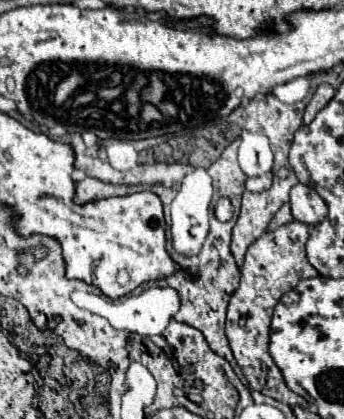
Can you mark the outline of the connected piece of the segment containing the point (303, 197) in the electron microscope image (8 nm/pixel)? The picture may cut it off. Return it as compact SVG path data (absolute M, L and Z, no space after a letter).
M296 184L292 188L290 206L292 206L292 216L310 226L322 222L328 214L326 202L316 194L316 190L304 184Z

